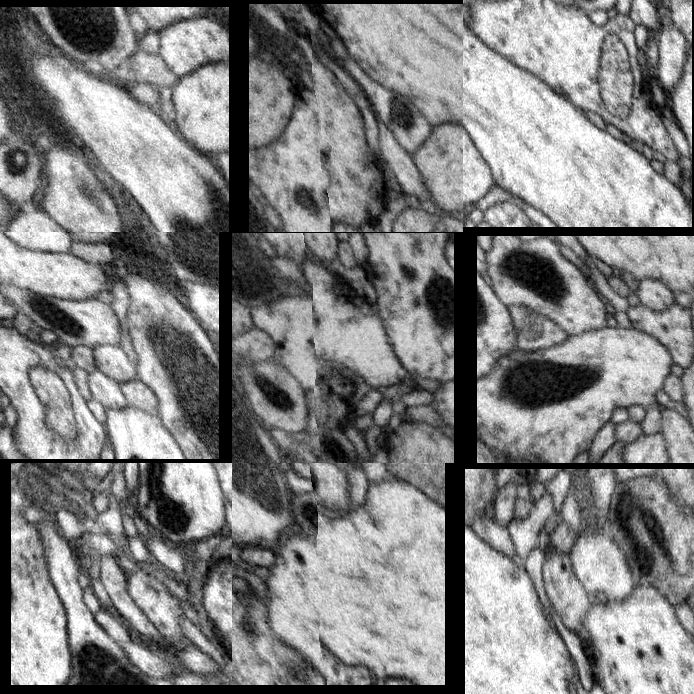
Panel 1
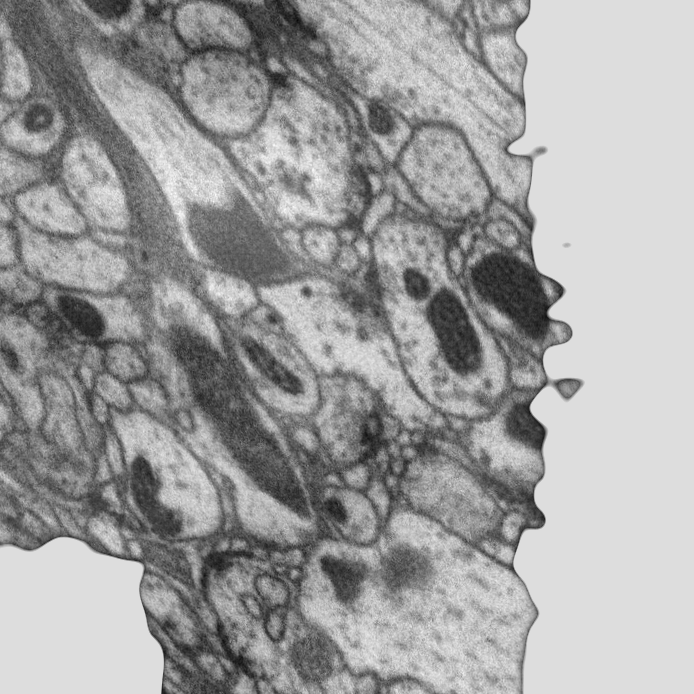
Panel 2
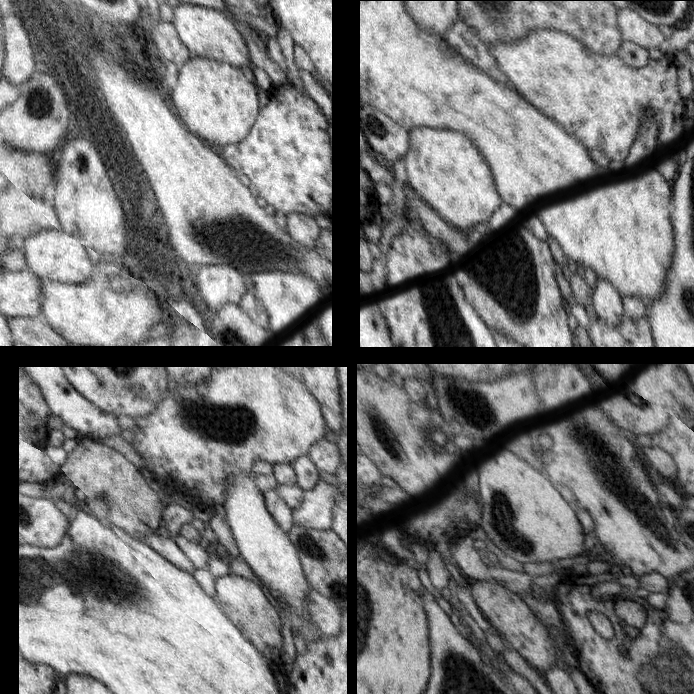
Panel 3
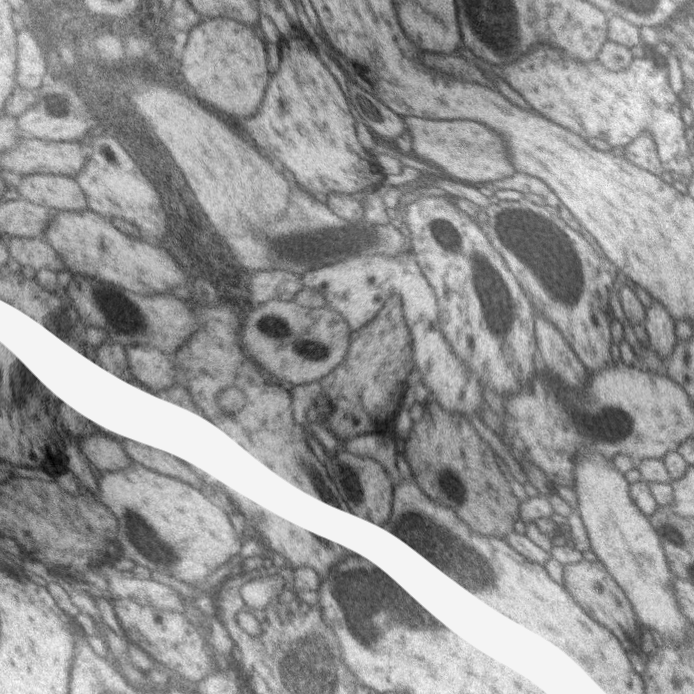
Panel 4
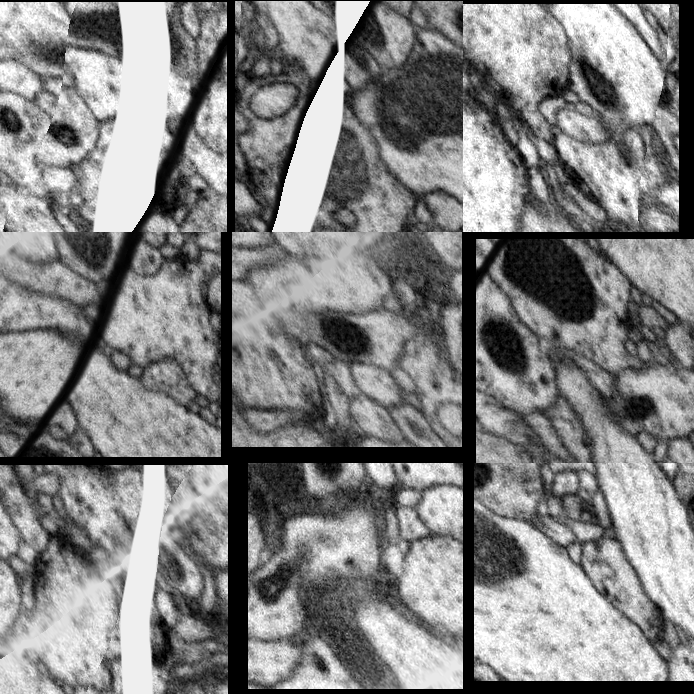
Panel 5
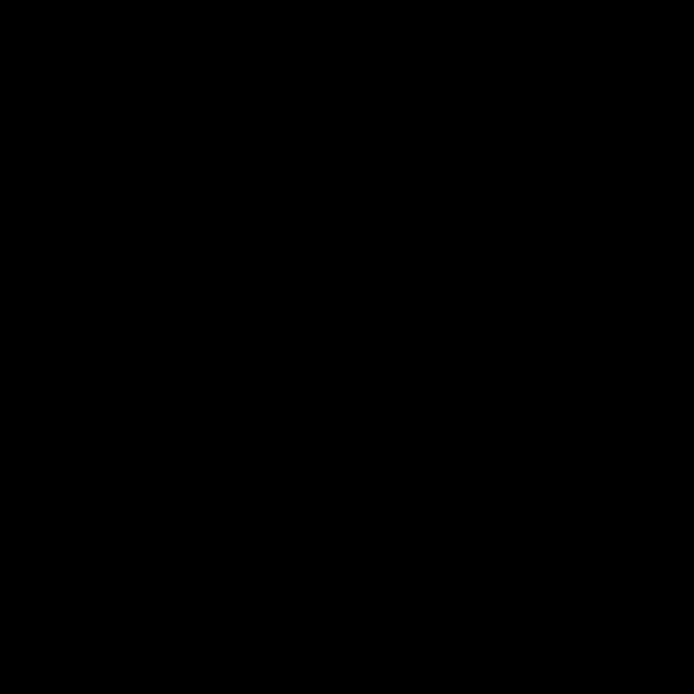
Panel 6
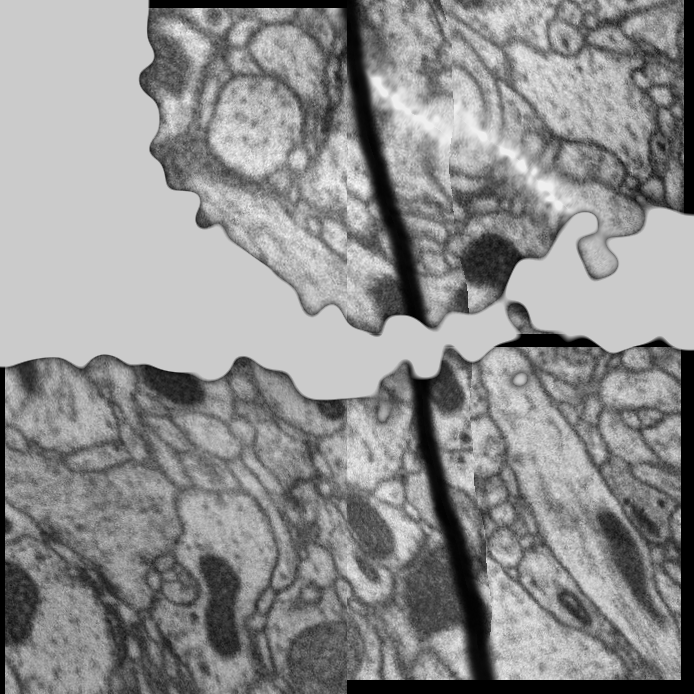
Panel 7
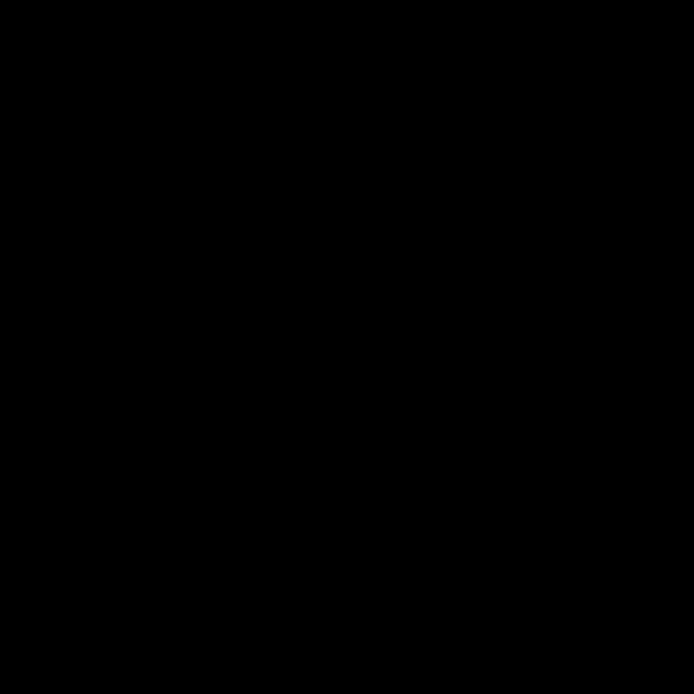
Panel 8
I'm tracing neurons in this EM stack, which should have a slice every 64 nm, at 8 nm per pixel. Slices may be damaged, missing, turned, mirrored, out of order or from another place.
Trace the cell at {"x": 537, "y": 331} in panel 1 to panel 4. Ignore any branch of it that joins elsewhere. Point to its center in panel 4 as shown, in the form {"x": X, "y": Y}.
{"x": 558, "y": 356}

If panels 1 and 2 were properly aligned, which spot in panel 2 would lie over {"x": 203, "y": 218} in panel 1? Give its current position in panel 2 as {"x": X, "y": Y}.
{"x": 204, "y": 189}

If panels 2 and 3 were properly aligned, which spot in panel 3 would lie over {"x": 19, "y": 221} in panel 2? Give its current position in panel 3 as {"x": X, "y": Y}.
{"x": 30, "y": 267}

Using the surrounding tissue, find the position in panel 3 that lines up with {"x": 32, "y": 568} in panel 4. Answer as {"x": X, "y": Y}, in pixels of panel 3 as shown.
{"x": 403, "y": 549}

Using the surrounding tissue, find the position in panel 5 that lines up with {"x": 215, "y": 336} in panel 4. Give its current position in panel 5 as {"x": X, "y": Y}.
{"x": 422, "y": 342}

